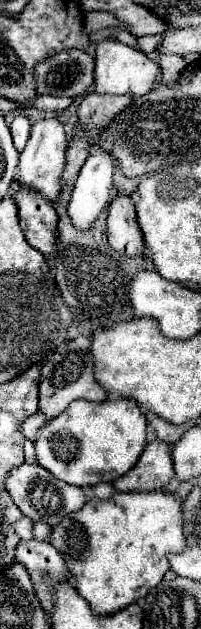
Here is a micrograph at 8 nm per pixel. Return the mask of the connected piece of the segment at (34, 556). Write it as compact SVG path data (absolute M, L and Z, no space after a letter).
M21 540L17 544L17 560L27 566L27 572L31 574L37 598L39 598L43 610L49 612L49 608L53 606L53 598L51 598L53 586L59 580L69 578L63 556L47 542Z

